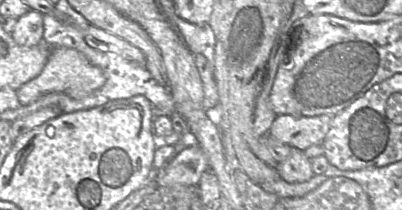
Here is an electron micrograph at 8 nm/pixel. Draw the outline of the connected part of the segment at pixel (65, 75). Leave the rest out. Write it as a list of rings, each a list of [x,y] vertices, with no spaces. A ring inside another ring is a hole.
[[[52,47],[41,73],[16,91],[20,105],[26,106],[43,95],[54,92],[81,99],[102,87],[104,83],[105,76],[101,69],[92,65],[82,53],[72,48]]]

